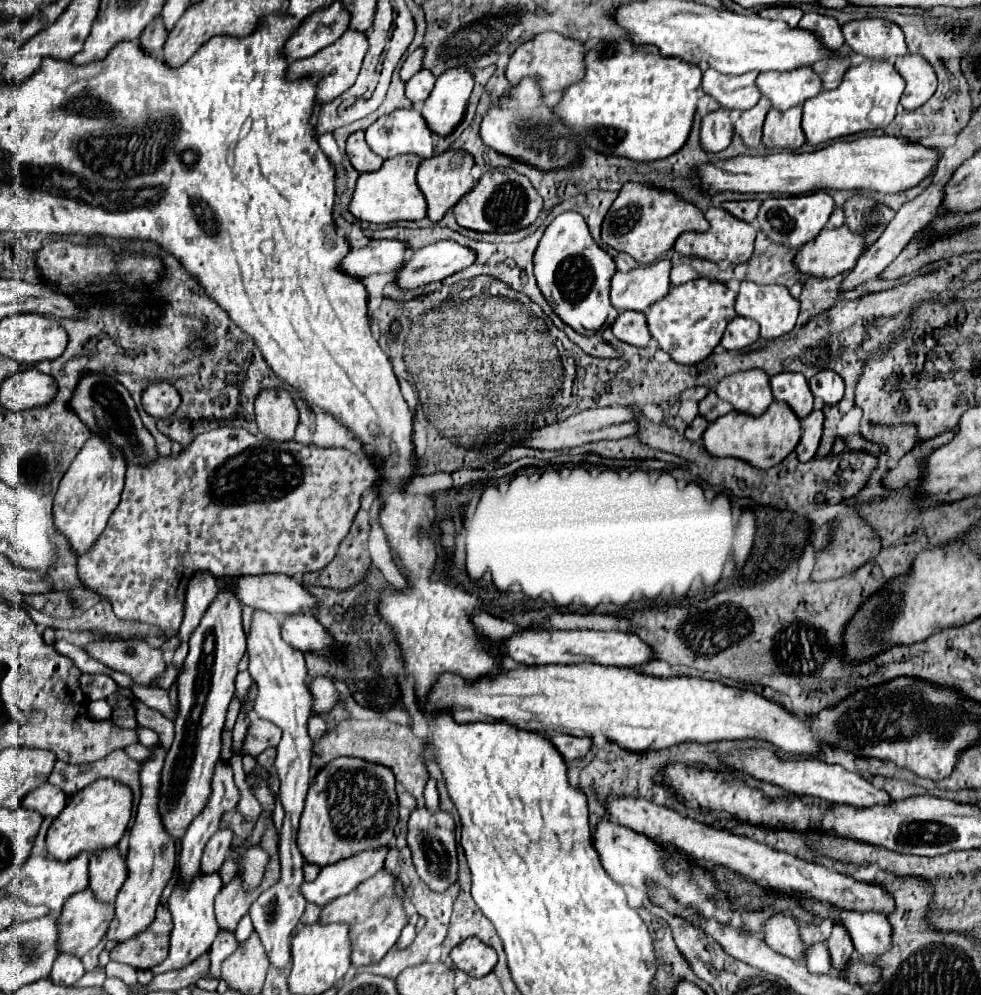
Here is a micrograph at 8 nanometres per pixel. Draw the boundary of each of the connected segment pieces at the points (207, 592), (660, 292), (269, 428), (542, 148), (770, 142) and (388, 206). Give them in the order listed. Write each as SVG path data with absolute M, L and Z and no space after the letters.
M197 572L195 576L191 576L189 586L187 586L187 598L185 598L185 618L179 628L181 644L174 653L173 664L182 665L185 661L189 649L189 636L199 626L199 620L201 620L205 608L215 598L215 592L217 592L215 576L211 576L209 572Z
M667 258L629 272L617 270L611 278L611 304L617 310L645 312L669 292L669 270L671 262Z
M263 390L255 400L259 432L271 440L293 440L299 422L295 402L285 390Z
M523 80L521 84L513 86L509 90L509 104L493 106L481 122L481 138L489 148L543 170L567 168L575 162L579 152L575 142L567 142L567 134L567 128L553 114L553 108L547 108L541 102L541 92L535 80Z
M801 106L779 112L769 110L763 126L763 146L767 148L801 148L805 134L801 130Z
M415 154L393 156L383 162L377 172L361 174L353 192L353 200L349 204L349 212L363 222L373 224L389 224L399 220L421 220L427 216L427 202L423 192L417 186L415 174L421 164L421 158Z

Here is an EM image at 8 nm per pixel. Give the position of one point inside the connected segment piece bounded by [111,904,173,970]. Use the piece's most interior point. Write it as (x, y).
(148, 949)

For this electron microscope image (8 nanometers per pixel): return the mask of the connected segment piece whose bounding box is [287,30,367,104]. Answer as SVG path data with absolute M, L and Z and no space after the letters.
M345 30L345 34L335 44L321 48L319 52L315 52L315 56L309 56L307 60L291 62L287 76L291 80L295 80L295 76L299 78L299 76L307 76L307 74L325 74L325 80L319 84L319 92L317 92L317 102L325 104L325 102L331 102L333 98L337 98L339 94L343 94L345 90L349 90L353 86L365 54L367 54L367 36L363 36L361 32Z

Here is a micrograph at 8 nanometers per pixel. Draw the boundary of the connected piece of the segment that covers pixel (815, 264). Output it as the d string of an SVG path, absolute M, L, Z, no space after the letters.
M845 224L833 230L823 228L815 240L799 250L795 268L799 268L799 272L809 272L809 276L815 278L831 278L851 270L861 254L863 238L853 234Z

